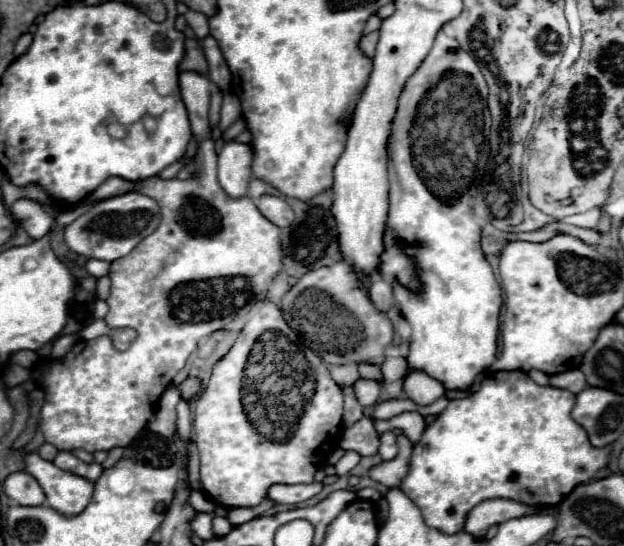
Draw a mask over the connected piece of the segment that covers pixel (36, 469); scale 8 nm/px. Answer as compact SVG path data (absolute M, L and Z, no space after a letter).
M27 454L25 464L25 470L33 474L45 490L47 506L73 516L89 504L89 496L93 496L93 482L59 470L53 462L43 460L39 454Z

